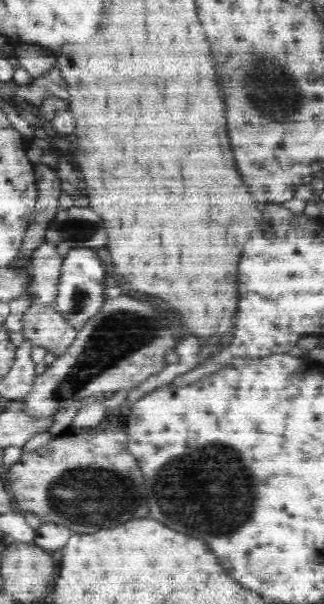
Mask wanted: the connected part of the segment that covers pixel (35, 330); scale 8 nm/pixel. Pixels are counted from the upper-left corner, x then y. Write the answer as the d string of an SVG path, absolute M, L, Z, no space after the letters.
M34 303L22 321L22 337L32 348L43 347L52 355L64 355L64 351L76 339L77 330L57 311L56 304L42 306Z

